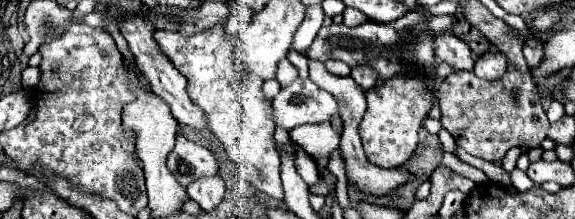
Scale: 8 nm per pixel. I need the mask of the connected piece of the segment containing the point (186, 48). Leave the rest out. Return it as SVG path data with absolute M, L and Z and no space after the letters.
M216 24L196 34L154 30L154 40L174 68L186 76L190 98L206 112L210 132L224 144L242 176L270 198L282 202L284 192L280 184L280 156L274 142L272 102L262 92L262 78L246 78L248 84L240 84L238 68L234 68L234 40L238 40L238 34L228 36L226 24Z

